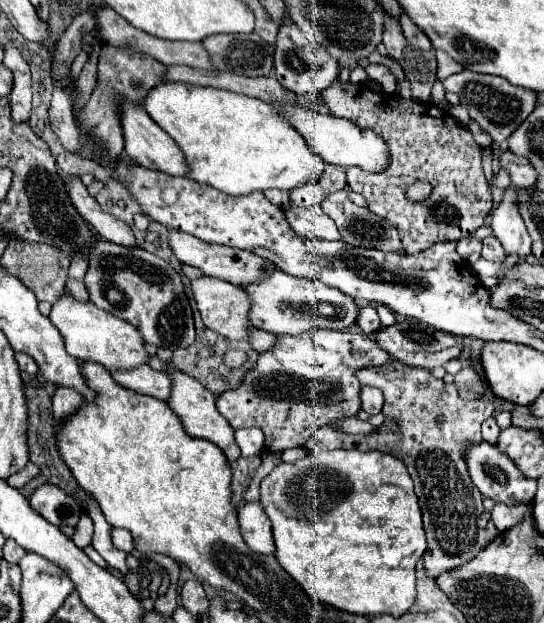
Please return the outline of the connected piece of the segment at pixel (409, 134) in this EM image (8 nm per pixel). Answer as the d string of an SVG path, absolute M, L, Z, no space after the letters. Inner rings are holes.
M336 82L334 86L330 86L322 92L322 98L334 116L346 118L362 128L370 128L386 138L386 144L392 154L392 164L386 172L366 174L364 170L348 168L346 174L348 174L348 186L352 188L352 192L364 196L368 208L374 214L390 220L398 228L398 232L402 234L404 252L416 254L418 250L426 250L426 246L432 246L434 242L460 240L464 236L470 236L480 226L484 226L484 220L492 210L492 188L486 182L484 172L482 172L480 150L478 150L478 146L474 146L472 134L466 128L458 126L456 120L446 110L442 110L430 102L416 102L412 98L406 100L398 94L390 96L386 92L374 92L372 88L354 86L352 82L346 82L346 84ZM416 180L426 180L432 184L430 198L420 204L412 204L406 200L406 188L408 188L408 184L412 184Z

